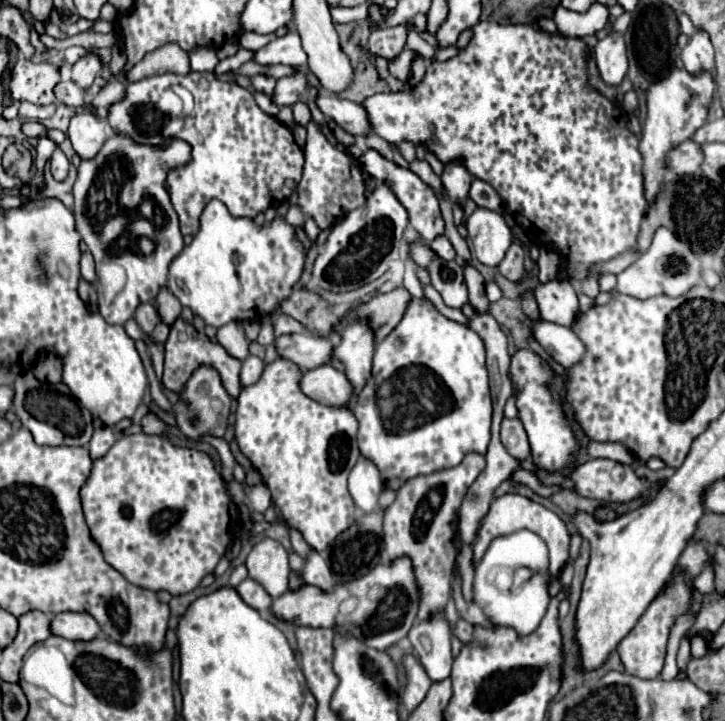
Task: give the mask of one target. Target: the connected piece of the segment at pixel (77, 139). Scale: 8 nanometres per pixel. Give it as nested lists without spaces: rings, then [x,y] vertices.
[[[98,110],[76,114],[68,126],[68,138],[80,158],[94,158],[110,132],[108,112]]]

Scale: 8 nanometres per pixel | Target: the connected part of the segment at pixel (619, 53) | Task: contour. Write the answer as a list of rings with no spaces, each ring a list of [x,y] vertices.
[[[608,34],[604,40],[596,44],[594,54],[596,54],[596,66],[600,78],[608,86],[618,86],[628,70],[626,46],[622,34]]]

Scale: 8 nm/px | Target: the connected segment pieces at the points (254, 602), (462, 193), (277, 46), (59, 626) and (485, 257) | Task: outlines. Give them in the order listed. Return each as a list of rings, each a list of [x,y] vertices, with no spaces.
[[[246,578],[244,582],[240,582],[240,586],[236,590],[248,606],[252,606],[260,612],[266,612],[266,610],[272,608],[272,596],[256,580]]]
[[[452,160],[444,166],[444,174],[442,174],[442,184],[446,186],[450,200],[462,202],[468,196],[470,190],[470,182],[472,182],[472,174],[466,170],[466,166],[462,164],[462,160]]]
[[[288,32],[286,36],[276,38],[274,42],[256,50],[252,60],[260,66],[288,64],[294,68],[302,68],[302,66],[306,66],[306,52],[302,48],[300,36],[296,32]]]
[[[60,612],[50,622],[50,632],[68,640],[88,640],[96,638],[100,626],[90,614],[84,612]]]
[[[476,208],[466,220],[466,230],[476,258],[486,266],[498,266],[512,244],[512,232],[504,218],[488,208]]]

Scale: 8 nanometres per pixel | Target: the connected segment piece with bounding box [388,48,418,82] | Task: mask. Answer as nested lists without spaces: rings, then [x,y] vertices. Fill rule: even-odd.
[[[402,48],[402,52],[394,58],[394,60],[388,60],[388,72],[398,78],[398,80],[408,80],[410,76],[410,66],[414,62],[414,58],[418,56],[416,50],[410,50],[410,48]]]

